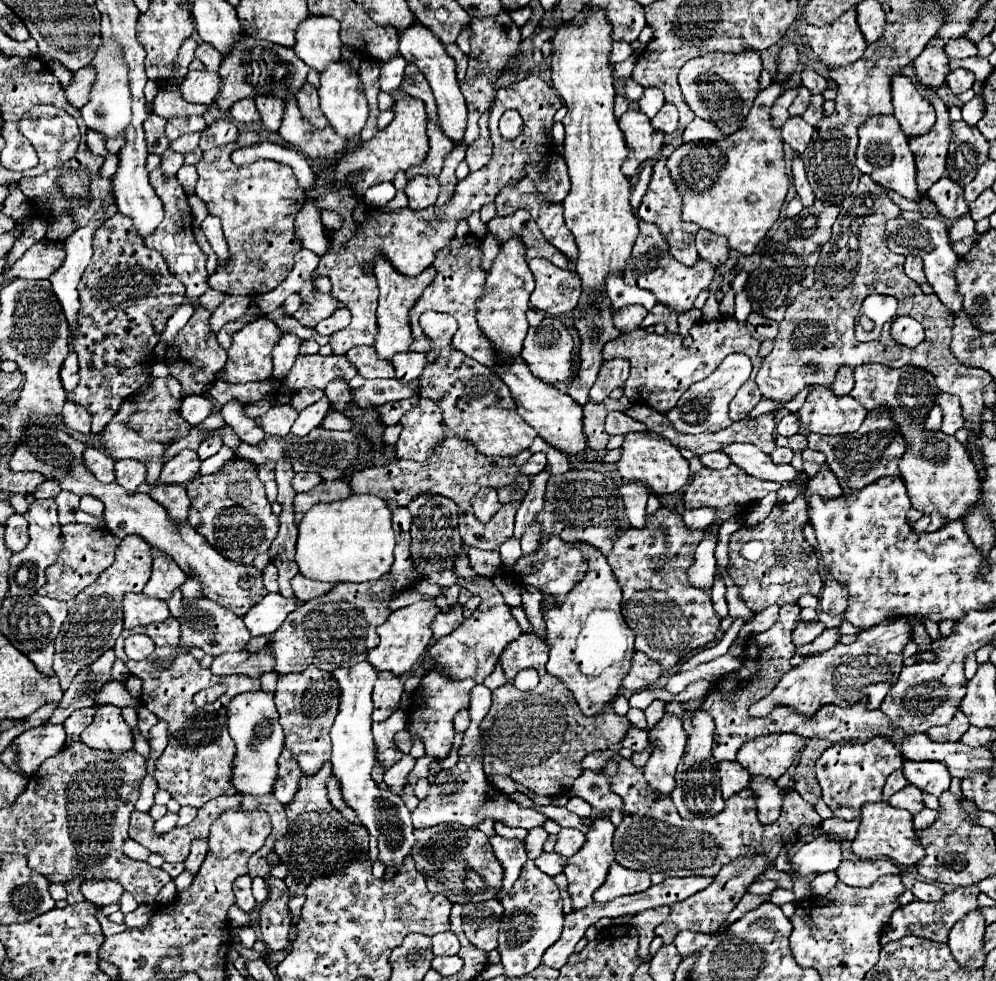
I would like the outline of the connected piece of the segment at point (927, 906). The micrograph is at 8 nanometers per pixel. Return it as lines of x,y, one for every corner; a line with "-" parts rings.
969,885
969,887
955,887
951,889
949,893
943,895
941,901
935,901
935,903
925,903
925,901
913,901
909,905
903,905
903,907
897,907
887,923
887,927
881,931
881,937
879,937
879,943
881,947
885,947
885,943
891,943
891,941
897,941
901,937
907,937
907,935
919,935
919,937
927,937
931,941
939,941
939,943
947,943
947,937
949,937
949,931
951,927
963,919
967,913
975,911
977,909
977,887
975,885

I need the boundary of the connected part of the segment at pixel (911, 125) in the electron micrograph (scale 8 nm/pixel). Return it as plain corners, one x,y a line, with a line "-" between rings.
901,73
893,75
891,91
893,91
895,119
901,123
901,129
907,137
923,135
923,131
929,131
929,127
933,127
935,123
933,105
929,105
923,99
919,87
913,83
911,77

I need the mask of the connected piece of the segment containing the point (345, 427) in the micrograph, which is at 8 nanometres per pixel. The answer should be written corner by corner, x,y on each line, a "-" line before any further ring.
333,413
333,415
327,415
323,419
321,427
333,429
333,431
349,431
353,427
353,421
349,417
345,417
343,413

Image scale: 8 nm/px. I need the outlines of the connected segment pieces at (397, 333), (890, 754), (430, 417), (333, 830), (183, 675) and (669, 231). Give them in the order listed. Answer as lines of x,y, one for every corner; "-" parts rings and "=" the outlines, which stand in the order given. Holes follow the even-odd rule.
377,259
375,261
375,277
379,283
379,307
377,307
379,333
375,337
375,349
381,359
391,361
393,355
411,351
409,347
413,345
413,335
411,335
411,325
409,325
409,311
421,297
423,289
433,281
435,269
427,267
419,277
405,277
405,275
399,275
387,259
=
873,737
867,743
859,741
841,741
831,745
821,753
815,761
815,775
823,791
823,801
839,819
859,817
863,803
881,801
881,791
885,779
895,769
903,767
903,757
899,755
899,747
887,737
=
423,399
419,405
401,417
403,433
397,441
397,455
401,459
425,461
429,453
443,441
443,423
441,423
441,409
=
325,765
317,775
301,775
299,791
291,805
285,807
289,819
289,833
275,843
275,851
281,861
289,867
289,875
285,883
289,887
291,899
289,909
294,926
301,918
301,909
305,903
305,889
315,877
331,875
335,871
343,871
349,863
359,861
361,855
369,859
369,833
363,825
349,823
339,809
329,803
327,781
331,777
331,767
=
169,617
163,623
153,623
149,627
135,627
133,631
123,631
117,637
117,643
113,647
115,655
131,665
131,675
137,675
141,679
155,681
155,685
161,687
143,687
141,701
143,705
157,715
159,721
165,721
169,725
169,745
163,751
163,755
157,759
157,771
155,779
159,783
159,789
165,789
171,793
173,799
177,799
181,805
191,807
203,807
207,801
221,797
221,795
235,795
233,785
229,783
229,771
233,767
233,739
227,731
227,705
229,701
247,691
259,691
261,689
260,679
250,678
245,675
231,675
222,677
222,684
227,685
227,691
205,707
195,707
193,695
201,689
205,689
215,682
215,678
209,668
202,668
190,652
177,655
181,639
181,627
175,617
-
131,633
143,633
149,635
155,641
155,651
152,655
171,659
168,669
143,669
143,663
129,661
123,651
123,641
-
176,655
176,656
175,656
=
659,159
653,167
653,175
651,175
651,181
649,181
649,187
647,187
647,193
641,201
641,205
637,207
637,215
643,219
643,221
649,221
649,223
655,223
659,225
661,229
661,235
665,237
665,241
669,243
669,255
687,265
687,267
693,267
693,263
699,261
699,255
697,255
697,249
695,249
695,235
699,231
697,225
693,223
685,223
681,219
681,197
677,195
677,189
675,189
675,183
665,167
665,161

